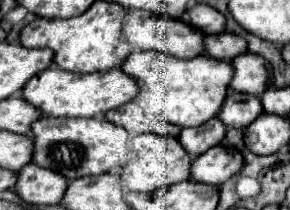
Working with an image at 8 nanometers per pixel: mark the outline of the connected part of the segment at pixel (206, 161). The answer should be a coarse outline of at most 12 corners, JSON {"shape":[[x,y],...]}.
{"shape":[[214,146],[192,160],[190,180],[218,186],[240,172],[238,150]]}

